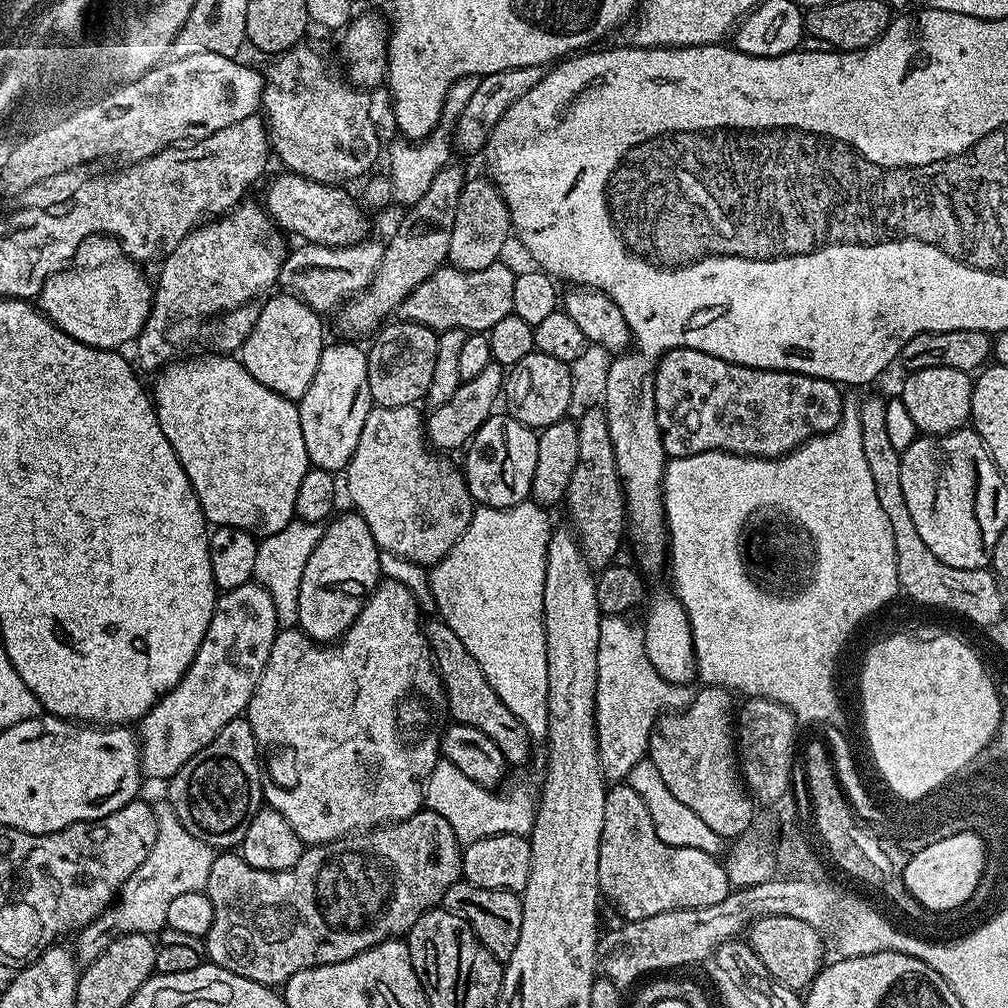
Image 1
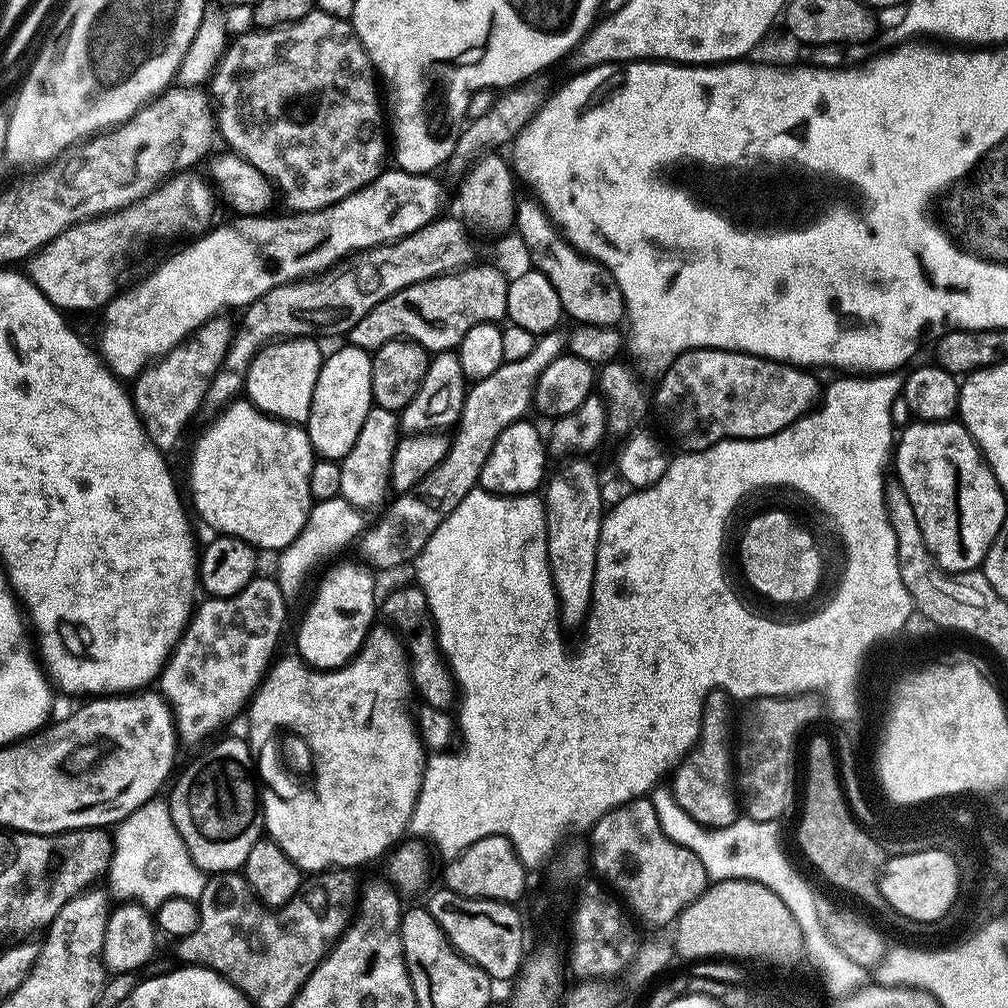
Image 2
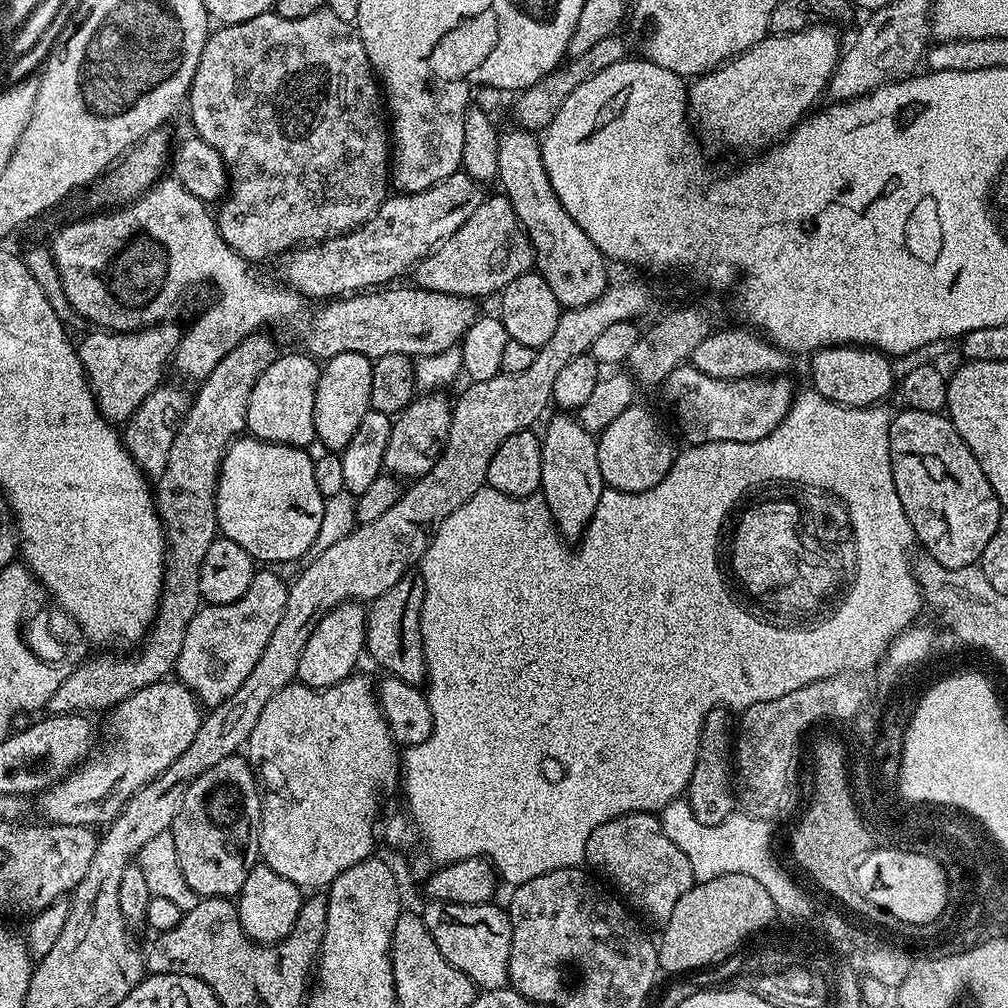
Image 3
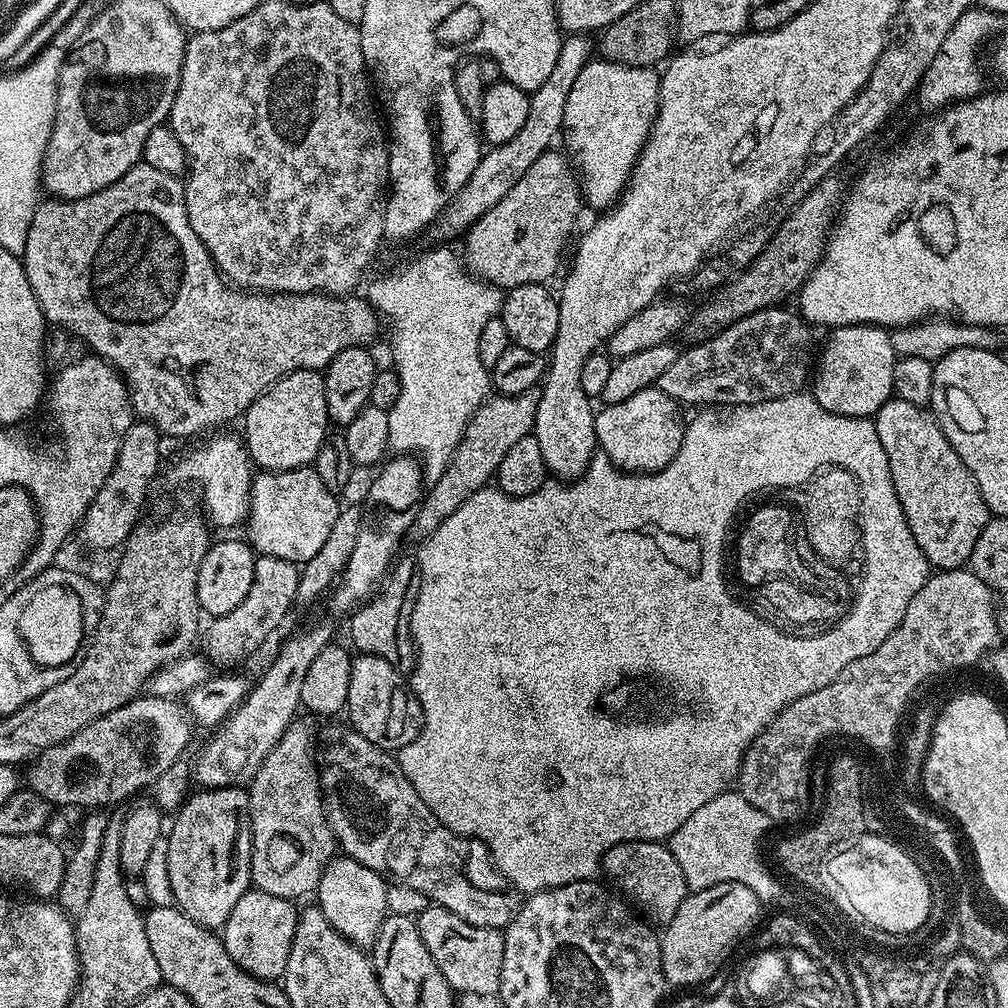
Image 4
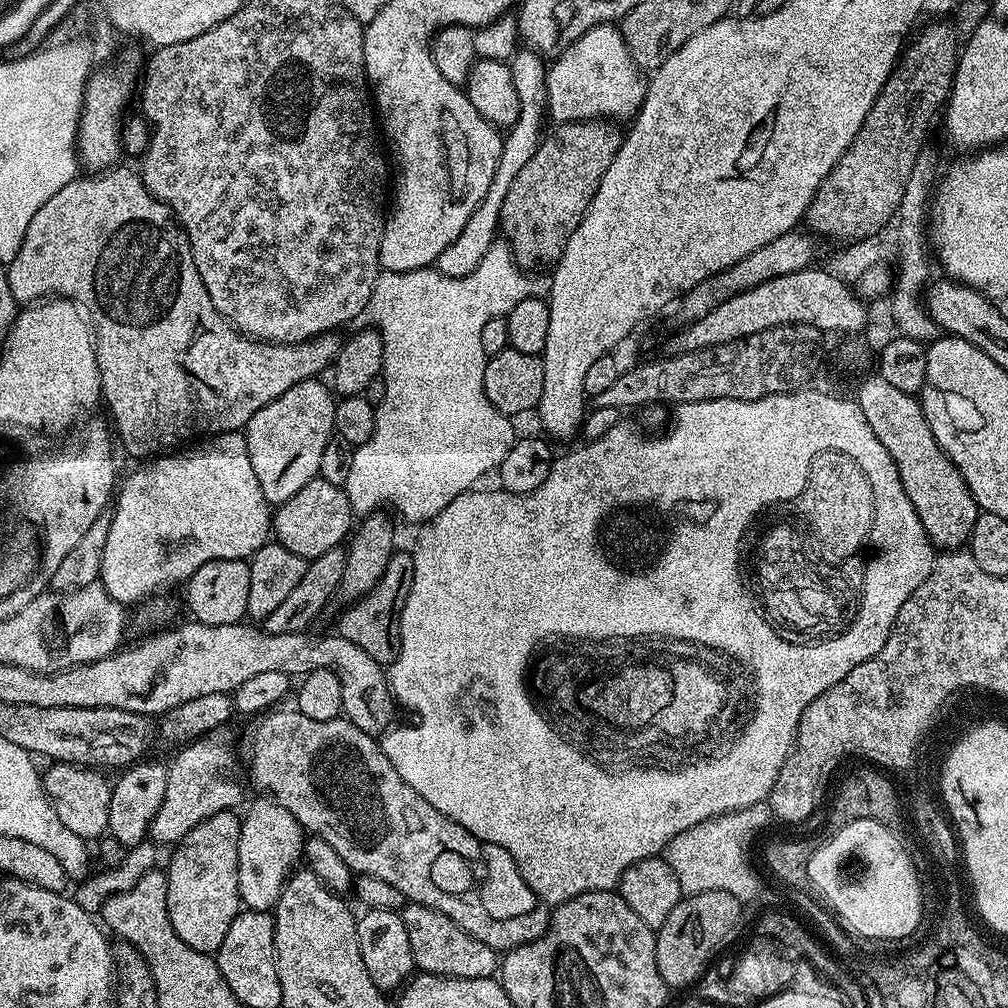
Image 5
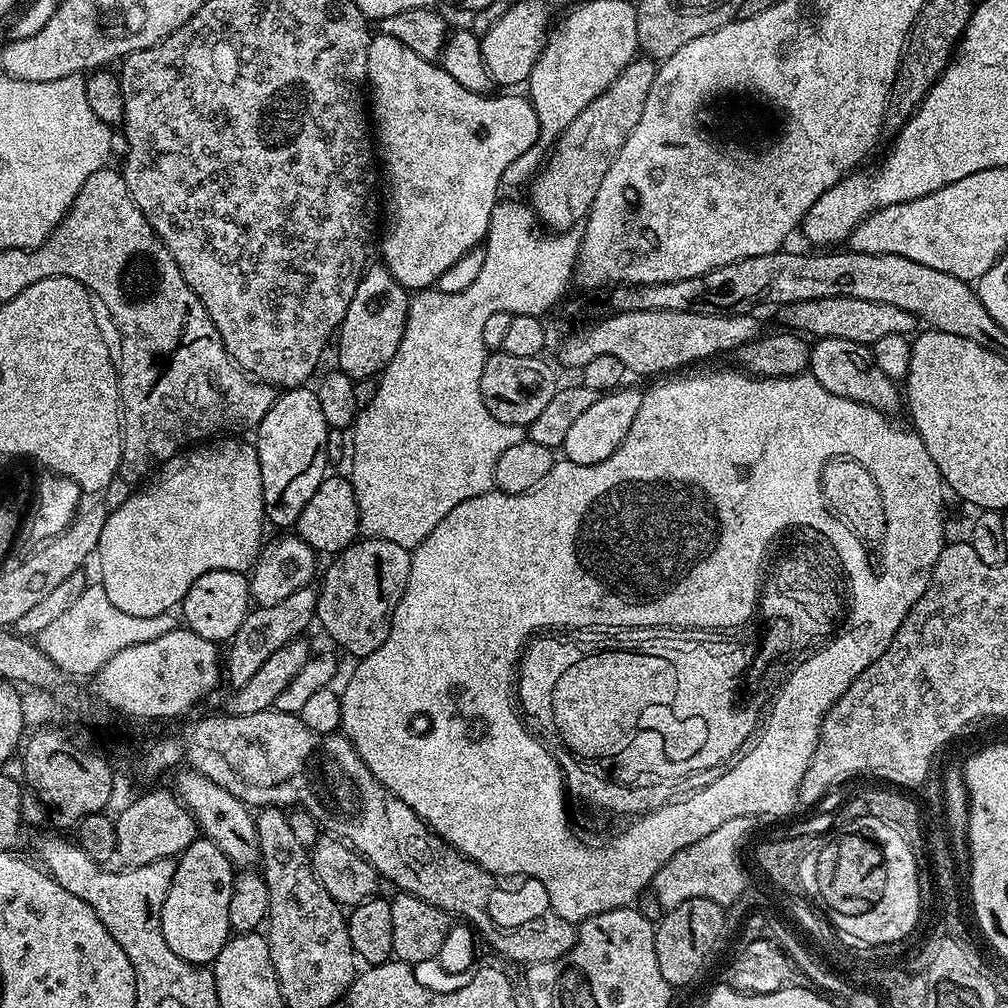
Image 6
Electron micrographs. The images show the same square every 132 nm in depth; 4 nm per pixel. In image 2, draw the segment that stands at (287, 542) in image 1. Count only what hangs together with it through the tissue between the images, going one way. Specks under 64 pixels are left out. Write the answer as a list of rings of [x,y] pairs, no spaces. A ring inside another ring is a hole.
[[[335,496],[329,500],[317,500],[313,503],[310,514],[306,518],[306,526],[290,542],[290,546],[281,548],[276,560],[276,573],[274,579],[276,585],[282,590],[285,601],[293,602],[300,596],[300,591],[304,588],[304,583],[308,580],[308,575],[323,562],[327,556],[332,556],[335,552],[340,552],[343,548],[348,548],[352,543],[361,539],[365,531],[365,513],[356,508],[349,500],[343,496]]]

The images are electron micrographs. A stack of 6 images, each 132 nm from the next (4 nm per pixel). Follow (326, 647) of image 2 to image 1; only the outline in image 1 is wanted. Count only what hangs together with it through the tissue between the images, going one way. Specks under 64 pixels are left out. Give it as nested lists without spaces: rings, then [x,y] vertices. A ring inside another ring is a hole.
[[[355,510],[347,511],[344,513],[341,511],[327,523],[318,546],[314,546],[314,554],[310,554],[310,562],[306,562],[306,570],[302,570],[302,586],[298,590],[296,623],[300,631],[322,645],[333,643],[343,636],[344,631],[358,618],[368,595],[376,589],[376,585],[382,579],[380,573],[382,553],[374,542],[374,534],[370,534],[370,526],[366,526],[366,518],[362,518]]]

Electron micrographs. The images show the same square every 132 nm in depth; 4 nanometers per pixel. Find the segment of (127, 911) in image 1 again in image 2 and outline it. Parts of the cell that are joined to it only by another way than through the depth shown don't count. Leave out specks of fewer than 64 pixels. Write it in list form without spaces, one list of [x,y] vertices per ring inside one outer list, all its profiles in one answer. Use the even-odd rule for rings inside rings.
[[[167,799],[147,800],[115,825],[114,855],[106,873],[106,888],[113,901],[140,904],[149,910],[160,908],[170,898],[199,901],[205,879],[206,873],[190,858],[174,826]]]

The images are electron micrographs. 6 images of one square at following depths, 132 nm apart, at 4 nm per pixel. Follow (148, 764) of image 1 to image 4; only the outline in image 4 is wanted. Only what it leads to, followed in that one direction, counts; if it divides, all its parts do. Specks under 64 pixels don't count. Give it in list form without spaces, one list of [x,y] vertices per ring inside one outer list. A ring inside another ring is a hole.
[[[257,555],[254,566],[254,582],[250,586],[250,594],[246,594],[246,598],[242,598],[242,602],[238,606],[234,606],[234,610],[230,610],[230,614],[217,616],[211,621],[212,625],[209,628],[207,625],[202,636],[202,644],[204,640],[203,655],[213,661],[216,659],[220,664],[240,664],[247,656],[254,655],[259,650],[260,644],[266,643],[275,634],[276,627],[287,618],[288,611],[294,608],[299,581],[300,568],[297,565],[282,558]]]

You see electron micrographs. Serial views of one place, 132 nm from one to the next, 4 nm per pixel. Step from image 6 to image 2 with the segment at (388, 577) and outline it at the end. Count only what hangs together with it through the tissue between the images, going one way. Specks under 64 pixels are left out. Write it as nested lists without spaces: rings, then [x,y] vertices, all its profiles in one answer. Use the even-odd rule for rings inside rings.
[[[418,586],[412,588],[396,588],[388,597],[383,597],[382,612],[393,620],[395,631],[402,637],[408,653],[412,670],[412,686],[417,697],[424,699],[423,703],[430,708],[451,709],[458,696],[458,685],[452,669],[445,663],[444,654],[440,650],[438,625],[432,620],[432,615],[426,602],[426,594]]]

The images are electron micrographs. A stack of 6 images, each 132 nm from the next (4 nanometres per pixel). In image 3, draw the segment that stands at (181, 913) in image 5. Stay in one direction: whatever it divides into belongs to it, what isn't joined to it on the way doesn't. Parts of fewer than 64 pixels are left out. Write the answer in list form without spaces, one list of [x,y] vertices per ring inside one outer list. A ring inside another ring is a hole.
[[[237,754],[230,758],[222,758],[215,766],[210,766],[194,782],[190,782],[190,790],[186,790],[186,798],[182,802],[182,810],[171,826],[174,846],[178,850],[178,862],[182,866],[182,874],[197,897],[227,896],[239,897],[242,882],[246,882],[246,874],[250,860],[244,855],[248,852],[248,843],[253,843],[254,837],[260,830],[262,815],[262,792],[256,781],[253,765],[243,755]]]

